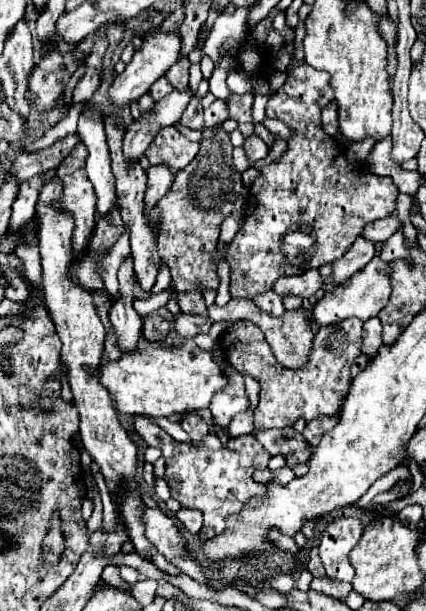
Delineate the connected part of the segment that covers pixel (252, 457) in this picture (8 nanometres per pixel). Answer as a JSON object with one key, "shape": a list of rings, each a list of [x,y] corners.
{"shape":[[[135,417],[135,431],[147,441],[147,445],[161,447],[163,459],[167,463],[165,481],[171,489],[171,497],[177,499],[181,507],[197,509],[203,513],[203,539],[221,533],[221,529],[225,529],[225,517],[239,513],[251,497],[265,493],[265,487],[255,483],[251,475],[257,469],[265,469],[271,457],[253,435],[233,437],[229,439],[229,447],[209,451],[185,441],[175,441],[149,417]]]}

